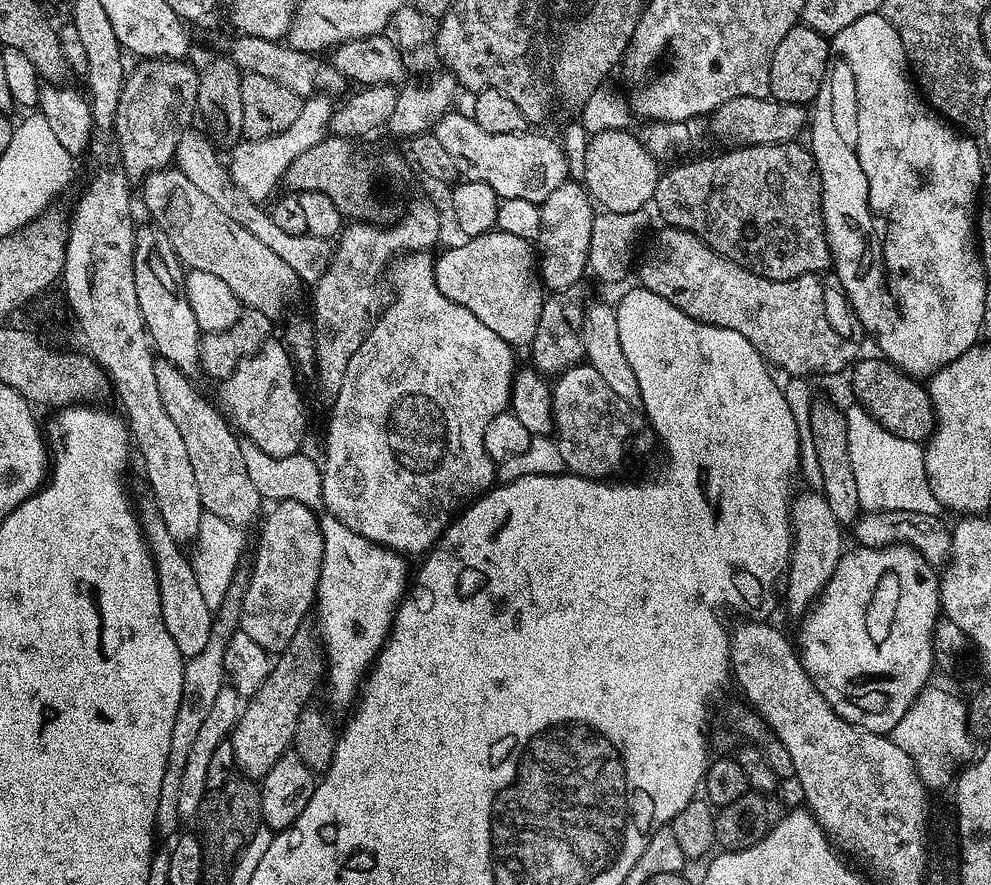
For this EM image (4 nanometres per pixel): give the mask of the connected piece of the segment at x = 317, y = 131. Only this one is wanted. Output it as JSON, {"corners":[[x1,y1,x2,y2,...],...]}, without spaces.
{"corners":[[311,96,301,103,298,119,289,128,282,130,282,134,261,140,247,138,241,140,231,149,232,161,228,160,226,164,236,188,244,192,246,198,264,202,276,187,281,187,284,175,290,170,290,162,294,162,298,154,310,150,310,146,314,146,329,135,334,111,332,104,333,101,327,96]]}

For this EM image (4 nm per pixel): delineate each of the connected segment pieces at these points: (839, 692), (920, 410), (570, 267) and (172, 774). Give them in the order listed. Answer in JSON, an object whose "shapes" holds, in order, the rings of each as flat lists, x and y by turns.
{"shapes":[[[892,544,888,548,861,548,859,546,845,551,841,556,830,582,826,582,824,593,815,605,808,609,806,615,799,621,800,624,800,644,798,640,798,655,806,674,814,682,816,689,826,698,826,702,835,712,846,722,850,722,854,727,862,732,878,732,881,734,895,733,898,722,906,714,906,710,918,698,918,694,924,688,929,687,934,669,934,657,932,655,932,631,937,620,941,619,942,609,940,606,940,581,938,572,933,565,928,563,926,558,922,558,912,548,906,544]],[[883,358,864,359,857,359,850,368,855,403,867,410,886,430,890,430,890,434,898,434,898,438,906,438,919,445,931,436,933,439,938,428,938,417,927,387]],[[565,182,550,198,539,205,541,230,538,237,538,267,543,287,549,293,566,292,577,287,576,283,589,271,591,226,594,201,583,183]],[[237,572,226,598,220,608,215,609,212,621,212,633,206,648,196,657,186,660,182,674,182,702,178,702,178,718,174,718,174,730,170,733,170,758,166,758,166,774,162,778,162,794,158,794,158,814,156,831,162,837,172,838,181,831,182,821,178,814,178,785,182,782,182,769,186,767,186,758,190,754,192,743,199,733,210,709,214,707,214,698,226,687,226,675,223,655,226,654,228,640,240,626,240,603,248,586,248,572]]]}

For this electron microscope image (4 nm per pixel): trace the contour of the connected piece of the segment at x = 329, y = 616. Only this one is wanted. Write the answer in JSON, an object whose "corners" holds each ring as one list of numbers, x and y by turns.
{"corners":[[326,514,326,528,320,529,324,561,316,587,314,620,316,616,315,627,326,661,328,696,344,708,357,699,376,655,388,641,396,610,410,587,410,568,408,572,409,561,401,553,362,538,338,518]]}

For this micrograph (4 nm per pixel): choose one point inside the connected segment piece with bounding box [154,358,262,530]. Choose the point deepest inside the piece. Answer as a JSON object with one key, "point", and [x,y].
{"point":[226,491]}

